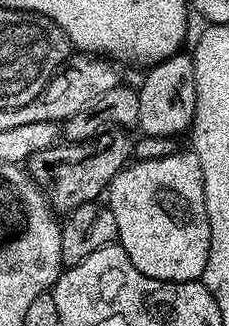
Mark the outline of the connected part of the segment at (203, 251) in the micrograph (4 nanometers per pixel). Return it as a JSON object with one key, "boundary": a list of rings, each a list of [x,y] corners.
{"boundary":[[[193,151],[127,165],[110,183],[108,204],[112,215],[116,215],[117,244],[132,259],[136,271],[161,281],[201,278],[208,263],[210,224],[204,175],[200,159]]]}

